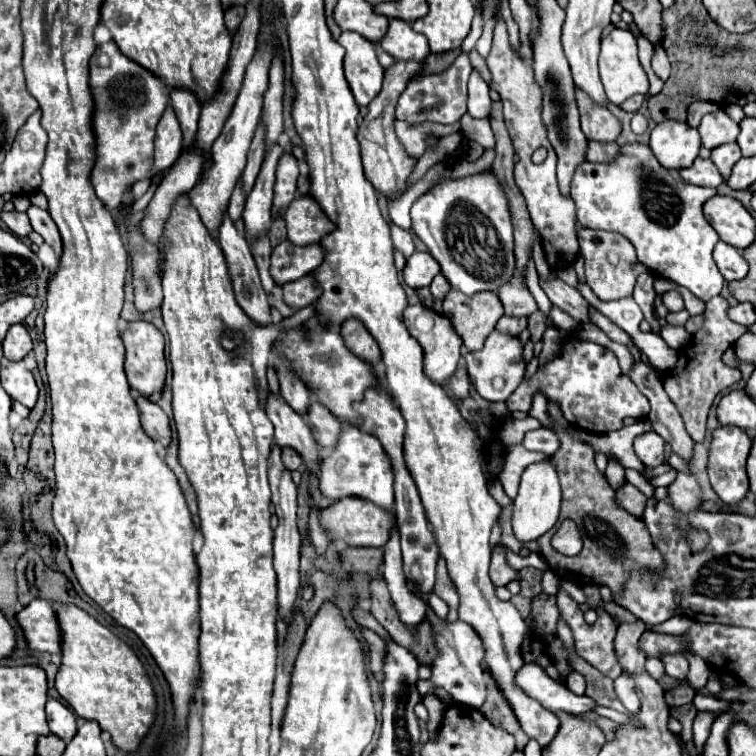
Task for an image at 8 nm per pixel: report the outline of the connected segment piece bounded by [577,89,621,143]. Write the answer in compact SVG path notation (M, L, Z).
M577 89L577 105L581 113L581 129L589 141L611 143L621 133L621 123L611 115L609 109L595 105L585 93Z

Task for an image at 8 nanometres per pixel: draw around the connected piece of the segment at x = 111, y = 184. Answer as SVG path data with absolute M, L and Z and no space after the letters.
M115 41L99 45L107 63L97 63L97 53L89 63L89 87L93 93L93 133L97 139L91 183L97 197L109 211L121 207L123 193L137 181L147 179L153 165L155 127L169 105L169 87L161 77L125 57Z

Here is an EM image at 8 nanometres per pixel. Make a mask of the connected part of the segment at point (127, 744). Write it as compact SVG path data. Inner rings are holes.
M63 605L57 611L57 619L61 629L61 665L55 687L59 695L79 717L93 719L103 731L111 733L119 749L135 751L155 717L155 693L141 661L129 645L77 605Z

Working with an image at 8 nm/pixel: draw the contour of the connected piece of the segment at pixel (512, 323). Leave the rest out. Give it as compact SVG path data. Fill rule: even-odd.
M503 315L503 317L497 321L497 327L495 327L495 329L497 329L499 333L511 333L513 337L517 337L525 327L527 327L527 319L525 319L525 317L519 317L519 319L517 319L517 317L505 317L505 315Z

